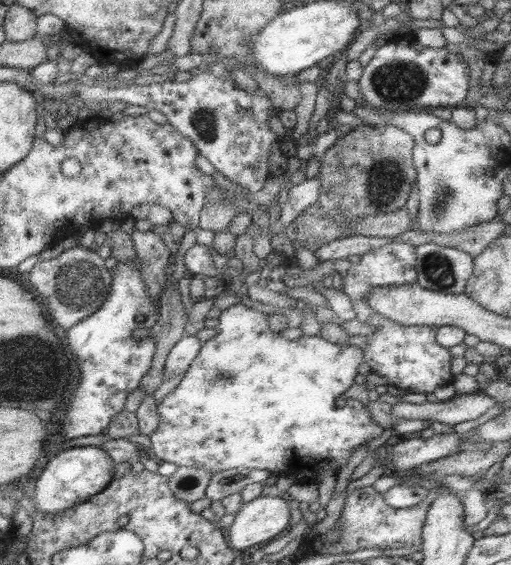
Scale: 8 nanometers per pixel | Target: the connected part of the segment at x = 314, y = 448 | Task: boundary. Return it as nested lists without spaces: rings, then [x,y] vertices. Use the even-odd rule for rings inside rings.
[[[245,301],[237,302],[221,310],[214,329],[215,335],[200,344],[189,367],[183,372],[183,376],[174,390],[167,393],[161,399],[161,402],[156,405],[158,424],[157,428],[148,437],[151,442],[151,453],[155,455],[157,462],[168,461],[177,467],[197,468],[209,472],[209,474],[239,467],[259,469],[269,471],[271,475],[275,476],[291,475],[295,484],[313,483],[317,485],[317,480],[319,480],[319,476],[321,476],[321,472],[327,467],[327,464],[335,464],[333,472],[337,474],[359,445],[377,439],[385,430],[371,417],[368,407],[363,406],[359,401],[346,398],[344,401],[337,403],[337,399],[351,387],[351,384],[354,383],[353,377],[358,374],[358,365],[363,362],[361,348],[353,345],[331,343],[319,335],[301,335],[295,340],[285,340],[281,338],[279,332],[269,329],[267,313],[249,308]]]

